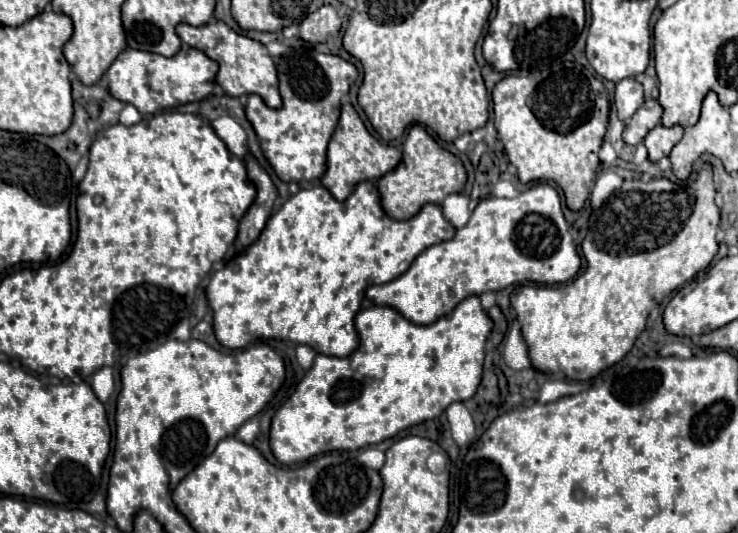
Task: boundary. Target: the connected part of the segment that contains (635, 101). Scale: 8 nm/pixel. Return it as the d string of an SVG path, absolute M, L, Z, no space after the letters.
M634 78L620 80L620 82L616 84L614 104L616 104L616 110L618 110L618 118L626 122L626 120L644 104L642 84L638 84Z

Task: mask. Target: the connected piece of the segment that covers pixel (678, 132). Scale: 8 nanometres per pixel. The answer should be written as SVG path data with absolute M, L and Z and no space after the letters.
M658 124L646 138L644 138L644 146L648 150L648 160L650 162L658 162L660 158L668 156L672 152L672 148L680 142L682 138L682 126L672 126L666 128L662 124Z

